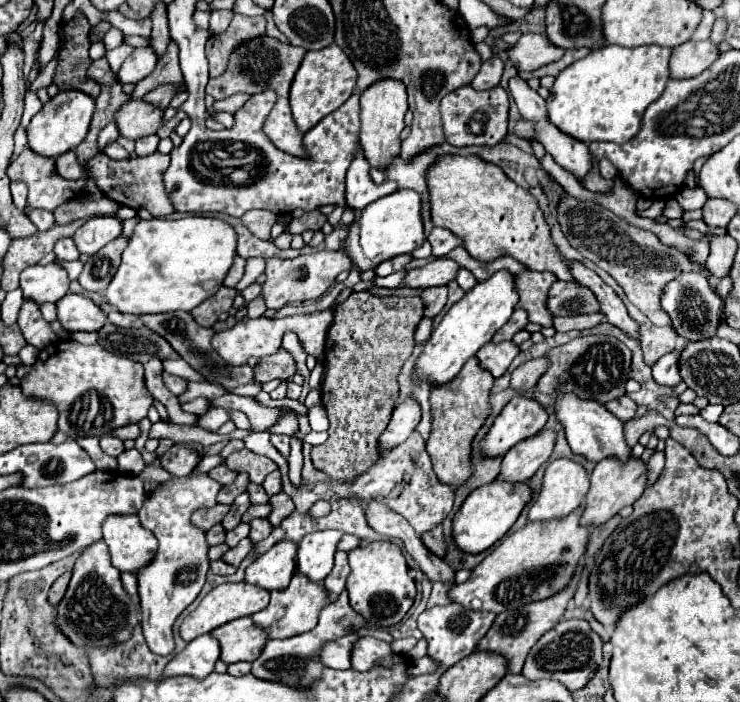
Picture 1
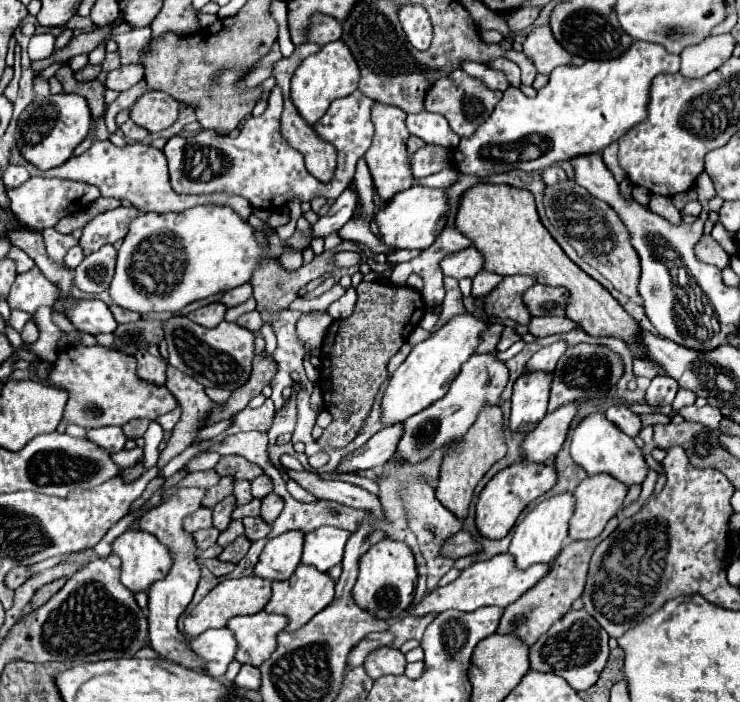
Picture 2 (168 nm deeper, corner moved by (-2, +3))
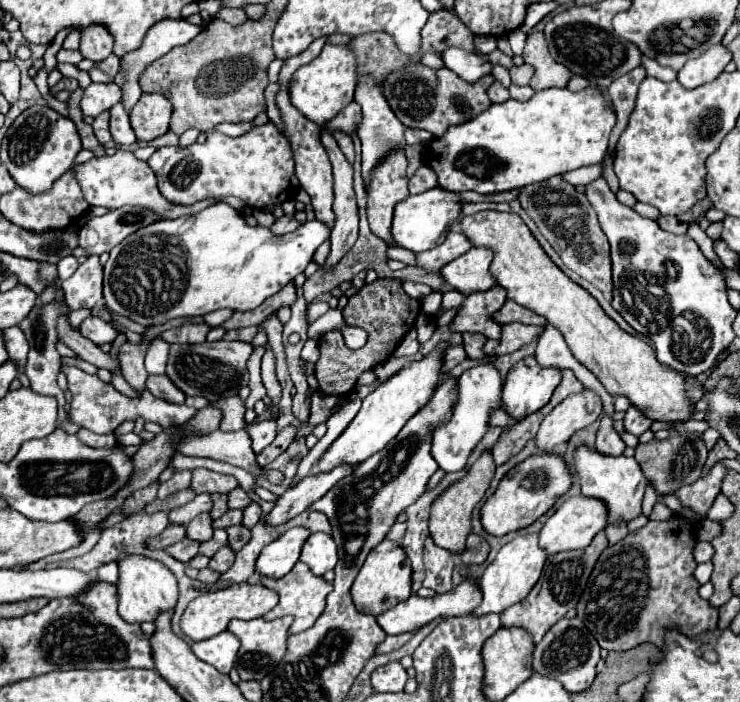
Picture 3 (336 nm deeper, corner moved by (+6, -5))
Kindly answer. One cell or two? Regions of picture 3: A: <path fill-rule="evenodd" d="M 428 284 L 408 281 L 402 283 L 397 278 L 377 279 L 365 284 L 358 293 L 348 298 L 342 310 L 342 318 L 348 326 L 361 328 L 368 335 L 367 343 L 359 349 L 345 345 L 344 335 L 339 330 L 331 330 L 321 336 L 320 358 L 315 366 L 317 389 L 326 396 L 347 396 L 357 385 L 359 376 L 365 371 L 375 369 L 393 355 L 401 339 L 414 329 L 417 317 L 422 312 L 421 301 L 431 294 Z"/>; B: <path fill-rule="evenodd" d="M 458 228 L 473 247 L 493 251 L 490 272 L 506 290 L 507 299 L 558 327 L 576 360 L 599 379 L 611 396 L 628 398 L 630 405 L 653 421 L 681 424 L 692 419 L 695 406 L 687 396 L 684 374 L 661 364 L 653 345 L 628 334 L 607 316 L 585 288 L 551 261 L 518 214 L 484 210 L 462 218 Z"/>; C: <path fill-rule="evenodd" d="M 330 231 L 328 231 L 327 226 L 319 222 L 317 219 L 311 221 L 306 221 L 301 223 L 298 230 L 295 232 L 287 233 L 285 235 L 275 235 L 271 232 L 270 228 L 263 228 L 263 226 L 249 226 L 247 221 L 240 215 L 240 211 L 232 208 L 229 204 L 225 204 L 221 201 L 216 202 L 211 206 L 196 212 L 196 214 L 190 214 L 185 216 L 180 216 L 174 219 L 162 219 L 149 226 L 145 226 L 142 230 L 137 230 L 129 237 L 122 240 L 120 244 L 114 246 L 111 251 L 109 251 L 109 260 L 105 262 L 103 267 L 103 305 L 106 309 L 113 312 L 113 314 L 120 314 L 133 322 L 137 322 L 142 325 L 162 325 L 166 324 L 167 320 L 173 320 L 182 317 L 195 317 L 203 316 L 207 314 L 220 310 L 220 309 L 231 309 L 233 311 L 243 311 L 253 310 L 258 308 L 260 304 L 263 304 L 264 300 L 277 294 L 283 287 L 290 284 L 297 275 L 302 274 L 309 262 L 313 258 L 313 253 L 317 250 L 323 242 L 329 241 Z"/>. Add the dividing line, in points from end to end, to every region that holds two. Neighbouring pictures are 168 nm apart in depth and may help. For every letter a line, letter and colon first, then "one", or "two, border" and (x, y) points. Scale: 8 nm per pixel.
A: two, border (402, 283), (403, 290), (409, 296), (419, 300)
B: one
C: one

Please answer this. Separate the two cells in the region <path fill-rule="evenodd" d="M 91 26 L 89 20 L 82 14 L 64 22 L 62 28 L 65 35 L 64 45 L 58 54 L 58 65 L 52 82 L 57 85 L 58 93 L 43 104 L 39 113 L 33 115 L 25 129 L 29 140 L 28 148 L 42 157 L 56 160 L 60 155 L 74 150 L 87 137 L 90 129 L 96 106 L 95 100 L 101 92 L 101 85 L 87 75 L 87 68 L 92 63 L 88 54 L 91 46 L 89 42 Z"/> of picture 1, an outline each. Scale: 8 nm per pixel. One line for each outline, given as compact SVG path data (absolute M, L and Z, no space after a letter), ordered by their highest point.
M82 14L64 22L64 45L58 54L58 65L52 83L60 91L82 91L96 99L101 92L101 85L87 75L87 68L92 63L88 54L91 26Z
M58 90L57 94L43 104L39 113L33 115L27 125L25 131L29 140L28 148L37 155L53 160L77 148L87 137L96 106L95 100L82 91Z

